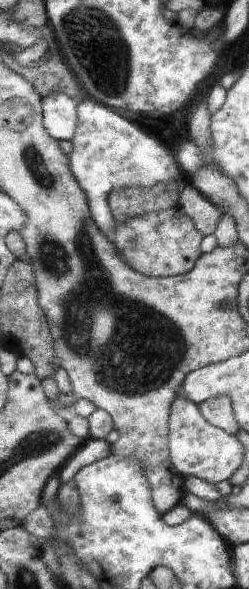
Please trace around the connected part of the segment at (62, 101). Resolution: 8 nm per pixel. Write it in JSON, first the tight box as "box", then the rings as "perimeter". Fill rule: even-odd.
{"box":[43,93,79,141],"perimeter":[[[54,93],[43,97],[44,122],[48,132],[59,141],[76,137],[79,132],[79,106],[78,99],[70,97],[68,93]]]}

